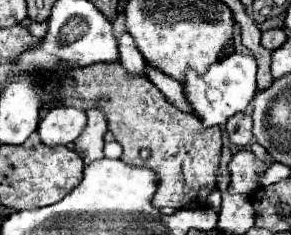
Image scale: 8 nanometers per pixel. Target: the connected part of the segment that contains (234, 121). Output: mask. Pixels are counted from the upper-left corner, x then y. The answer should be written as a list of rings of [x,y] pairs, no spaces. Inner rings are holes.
[[[236,113],[228,119],[226,131],[230,135],[230,141],[238,147],[246,147],[252,143],[252,117],[248,113]]]

